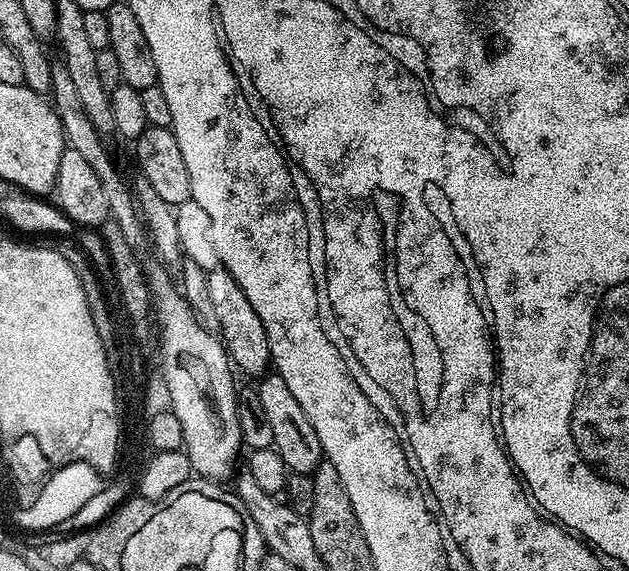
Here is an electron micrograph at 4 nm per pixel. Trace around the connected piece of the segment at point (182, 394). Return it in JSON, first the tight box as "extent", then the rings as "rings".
{"extent":[148,264,243,480],"rings":[[[154,264],[148,270],[156,326],[158,318],[162,329],[162,378],[170,397],[168,409],[180,420],[180,428],[184,428],[182,445],[191,471],[207,480],[229,479],[239,465],[238,450],[243,449],[240,420],[236,414],[239,392],[239,387],[234,386],[236,370],[221,337],[200,324],[179,283],[175,279],[173,282],[170,274],[171,271],[161,264]]]}

